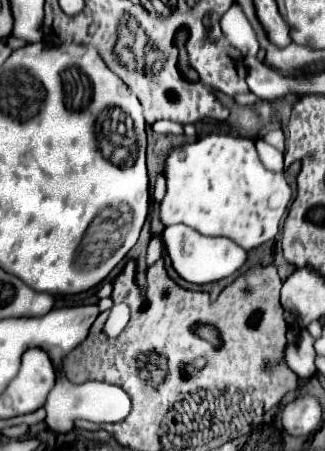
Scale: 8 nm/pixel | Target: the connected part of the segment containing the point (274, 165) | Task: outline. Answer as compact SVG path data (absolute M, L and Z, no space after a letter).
M257 142L257 152L265 168L273 172L283 172L283 152L269 146L267 142Z

